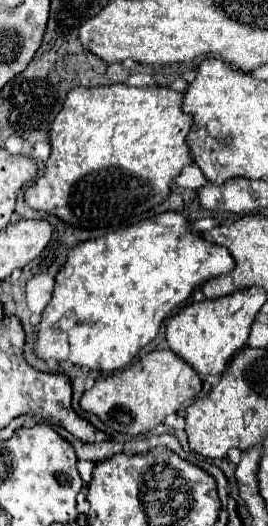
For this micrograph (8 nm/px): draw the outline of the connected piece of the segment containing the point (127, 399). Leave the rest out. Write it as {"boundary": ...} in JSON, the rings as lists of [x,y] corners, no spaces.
{"boundary":[[[154,350],[120,374],[96,380],[96,384],[84,392],[80,406],[96,414],[108,428],[128,436],[140,436],[162,424],[168,414],[178,412],[184,402],[194,400],[200,390],[202,380],[186,360],[172,350]]]}

